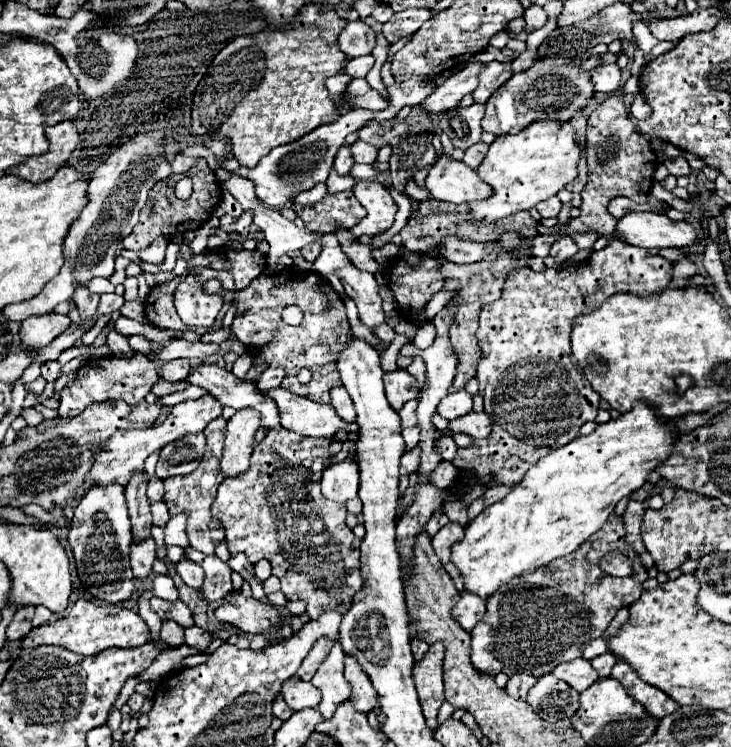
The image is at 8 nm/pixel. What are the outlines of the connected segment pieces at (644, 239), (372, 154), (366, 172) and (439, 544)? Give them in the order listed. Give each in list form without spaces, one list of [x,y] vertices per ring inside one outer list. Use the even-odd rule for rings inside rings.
[[[628,213],[618,221],[616,233],[636,247],[690,247],[698,239],[698,231],[688,221],[672,221],[656,213]]]
[[[356,141],[350,149],[352,149],[352,155],[354,155],[354,161],[356,161],[356,163],[374,163],[374,161],[376,161],[378,149],[372,147],[370,143]]]
[[[352,165],[350,175],[352,175],[356,181],[362,181],[362,179],[372,179],[372,177],[380,179],[380,177],[382,177],[382,173],[380,173],[380,171],[376,171],[376,169],[368,169],[366,165]]]
[[[450,523],[450,525],[442,527],[442,529],[436,533],[436,537],[432,539],[432,547],[434,547],[440,563],[442,563],[444,569],[448,571],[448,575],[454,579],[456,589],[462,593],[462,591],[464,591],[464,581],[460,579],[460,573],[458,573],[458,569],[454,567],[454,563],[452,563],[452,559],[450,559],[452,545],[458,543],[460,537],[464,537],[464,527],[456,525],[456,523]]]

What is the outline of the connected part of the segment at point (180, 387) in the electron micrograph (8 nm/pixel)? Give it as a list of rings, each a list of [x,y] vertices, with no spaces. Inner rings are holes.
[[[158,379],[158,383],[152,387],[152,393],[154,393],[156,397],[164,397],[164,395],[170,395],[170,393],[174,393],[174,391],[184,391],[188,385],[190,385],[190,383],[186,383],[186,381],[168,383],[168,381]]]

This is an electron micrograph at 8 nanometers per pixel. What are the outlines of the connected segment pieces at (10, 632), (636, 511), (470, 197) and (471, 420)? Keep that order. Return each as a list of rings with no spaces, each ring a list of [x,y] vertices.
[[[18,609],[10,627],[6,629],[6,641],[18,641],[30,633],[30,621],[34,617],[34,609]]]
[[[630,501],[622,519],[624,519],[624,527],[626,527],[626,533],[628,533],[630,545],[638,551],[642,563],[650,569],[650,567],[654,567],[654,559],[652,559],[652,555],[646,551],[646,547],[644,547],[644,543],[642,543],[642,537],[640,537],[640,525],[642,525],[644,511],[646,511],[646,505],[642,505],[642,503],[638,503],[638,501]]]
[[[434,143],[434,147],[442,153],[438,163],[430,169],[426,181],[426,189],[432,193],[434,199],[460,205],[488,199],[492,195],[492,187],[486,185],[474,169],[470,169],[462,161],[450,159],[440,143]]]
[[[468,413],[464,417],[458,417],[456,421],[450,421],[448,425],[450,433],[466,433],[474,439],[484,439],[492,431],[492,421],[486,413]]]

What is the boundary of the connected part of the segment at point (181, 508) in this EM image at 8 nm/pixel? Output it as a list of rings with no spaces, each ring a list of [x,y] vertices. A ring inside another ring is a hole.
[[[218,417],[214,419],[206,429],[206,455],[204,461],[200,463],[200,471],[192,471],[184,477],[170,477],[164,479],[164,503],[170,509],[170,515],[178,515],[178,513],[186,513],[188,523],[186,523],[186,533],[190,539],[190,545],[198,551],[202,551],[204,555],[214,555],[216,545],[224,539],[224,527],[220,525],[220,521],[216,521],[216,517],[212,517],[210,513],[210,505],[216,499],[216,489],[218,485],[226,479],[220,471],[220,457],[222,457],[222,443],[224,443],[224,433],[226,433],[226,419]]]

